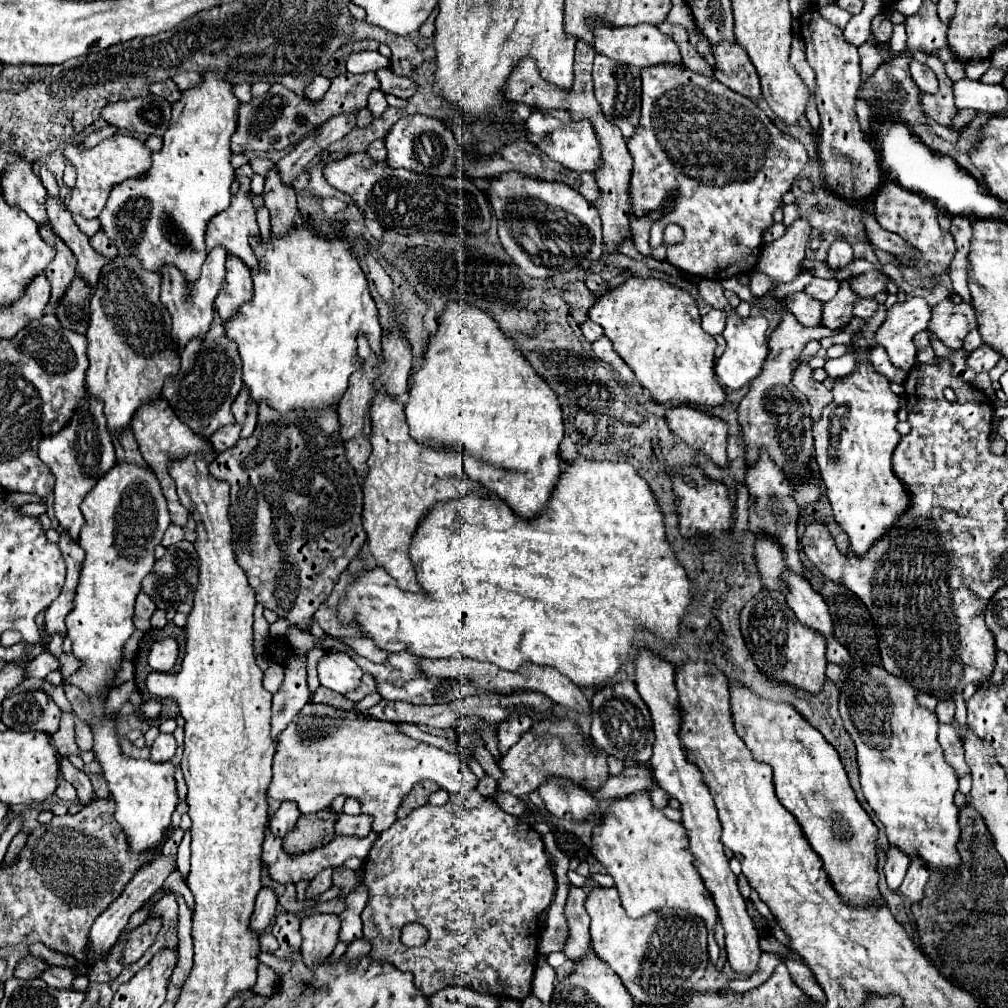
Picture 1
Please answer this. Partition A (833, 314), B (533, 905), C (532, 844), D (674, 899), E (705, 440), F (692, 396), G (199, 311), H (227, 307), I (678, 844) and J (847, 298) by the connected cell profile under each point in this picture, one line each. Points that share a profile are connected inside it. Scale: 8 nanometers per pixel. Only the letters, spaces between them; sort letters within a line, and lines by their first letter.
A J
B C
D I
E
F
G
H

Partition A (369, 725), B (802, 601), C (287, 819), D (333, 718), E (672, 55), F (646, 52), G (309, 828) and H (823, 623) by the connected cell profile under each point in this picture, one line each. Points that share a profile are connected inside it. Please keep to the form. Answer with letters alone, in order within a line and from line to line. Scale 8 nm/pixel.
A D
B H
C
E F
G

